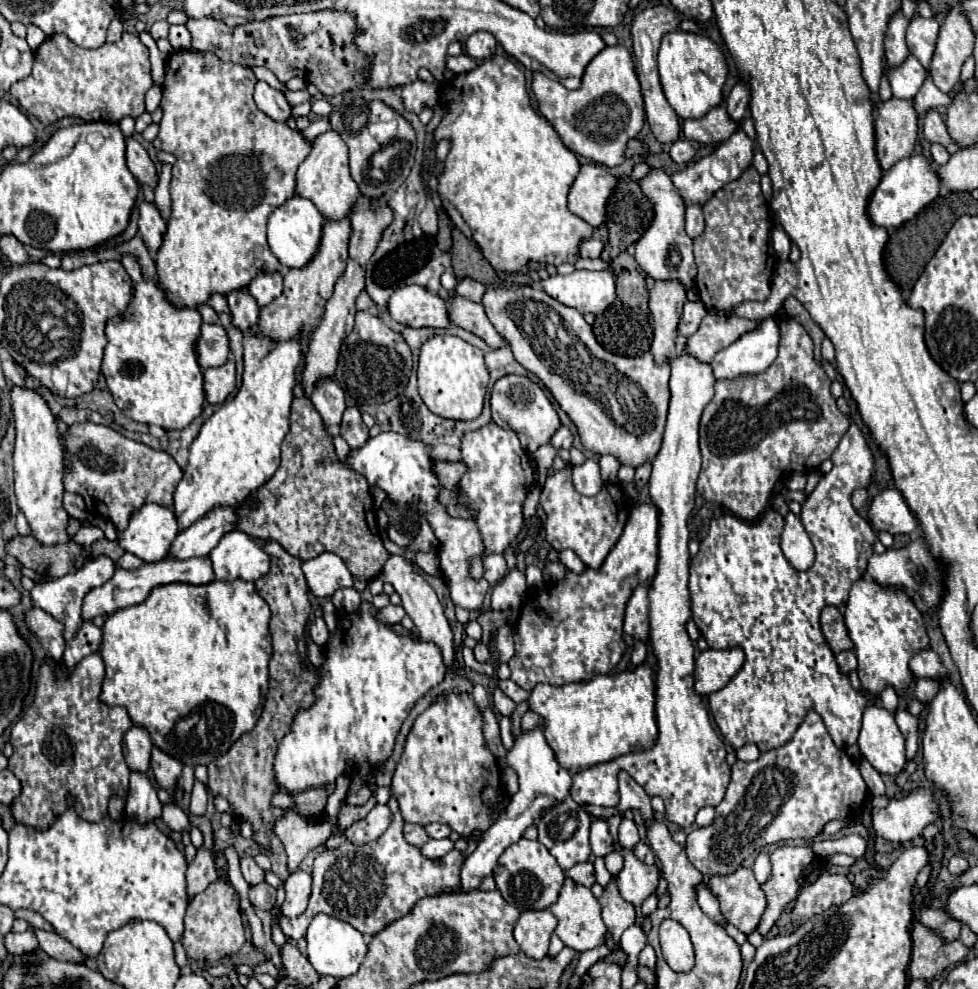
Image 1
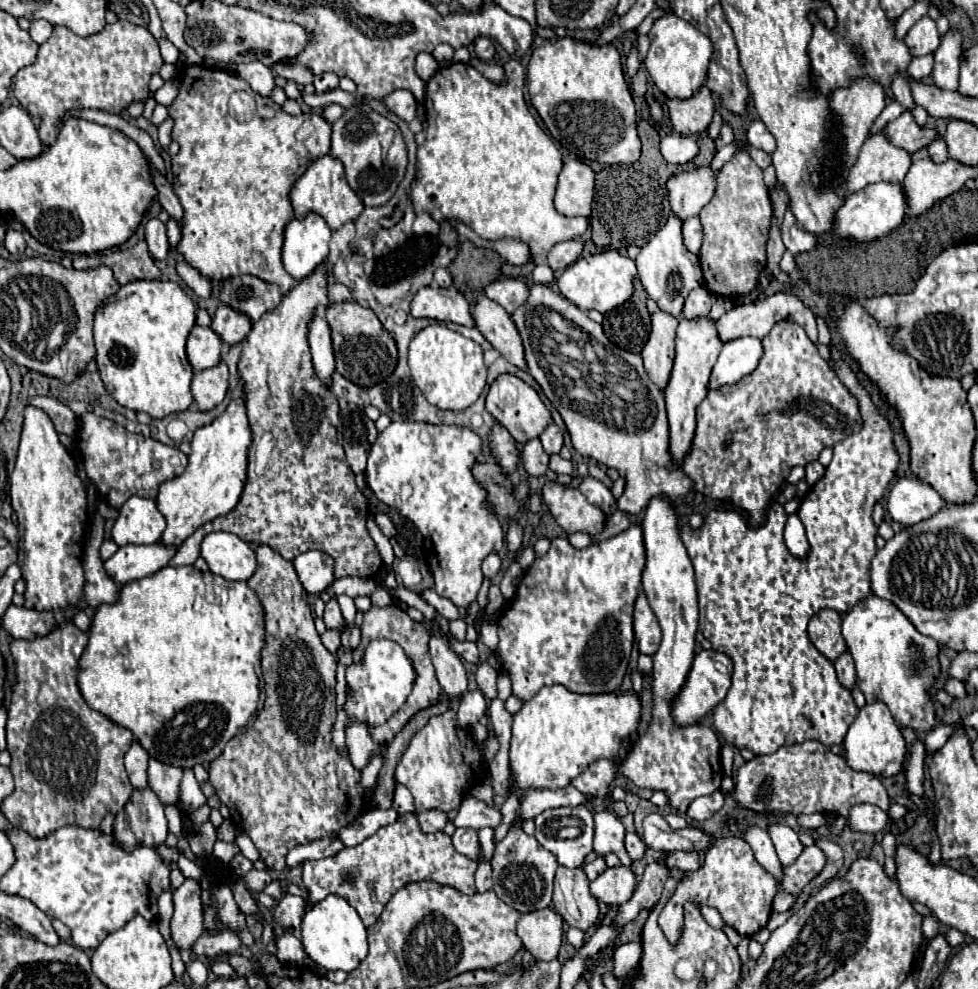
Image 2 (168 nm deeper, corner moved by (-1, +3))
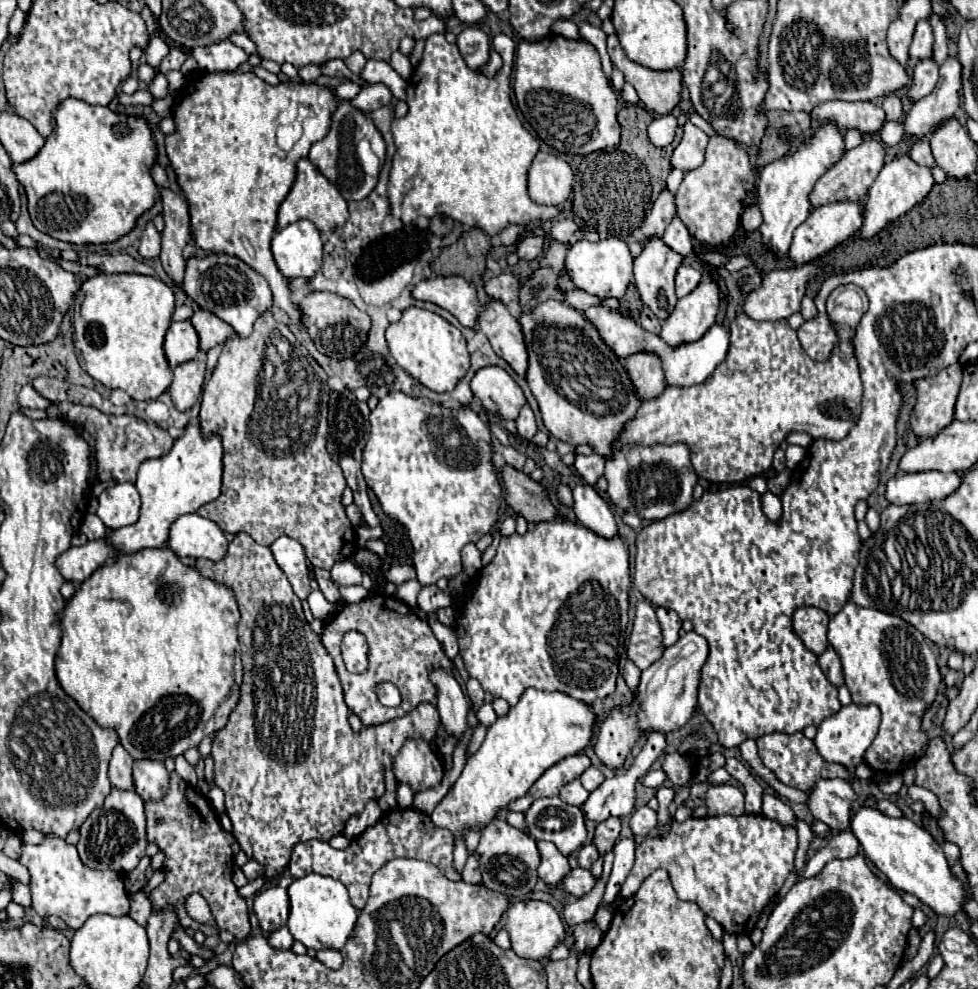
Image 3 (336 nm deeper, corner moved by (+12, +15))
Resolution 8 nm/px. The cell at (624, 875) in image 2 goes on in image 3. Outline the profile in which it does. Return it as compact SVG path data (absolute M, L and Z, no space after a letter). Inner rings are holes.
M576 867L572 869L564 879L562 879L562 887L566 893L574 895L574 897L582 897L584 893L588 893L592 887L594 887L596 879L592 877L590 871L582 869L582 867Z

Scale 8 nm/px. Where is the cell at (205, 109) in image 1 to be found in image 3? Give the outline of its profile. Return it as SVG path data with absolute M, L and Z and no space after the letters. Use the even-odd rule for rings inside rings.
M224 71L204 73L196 77L196 91L186 93L184 99L180 99L178 107L174 109L174 121L178 125L178 131L166 137L166 153L178 175L178 185L186 193L190 205L192 235L196 239L196 245L204 251L236 255L238 259L248 263L254 271L264 275L266 281L270 283L274 305L286 311L298 325L302 315L300 309L290 301L288 279L274 265L274 257L270 253L270 237L274 235L276 229L278 207L286 199L286 193L294 183L296 163L308 155L308 149L314 141L322 139L328 133L330 113L334 113L334 105L338 105L334 89L318 83L288 81L288 83L268 85L264 79L256 77L254 73L242 73L242 75L224 73ZM300 99L302 105L308 105L314 115L308 116L303 121L303 131L298 143L290 151L282 151L276 145L276 129L280 123L290 123L296 119Z

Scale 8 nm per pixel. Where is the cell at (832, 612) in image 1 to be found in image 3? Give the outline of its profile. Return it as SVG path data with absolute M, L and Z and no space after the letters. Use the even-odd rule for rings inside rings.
M798 607L792 615L792 629L804 643L804 647L816 655L822 655L828 647L826 629L828 615L818 607Z

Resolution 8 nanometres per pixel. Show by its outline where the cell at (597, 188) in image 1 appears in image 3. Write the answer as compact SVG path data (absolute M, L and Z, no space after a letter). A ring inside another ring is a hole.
M538 151L528 169L528 195L542 205L562 207L572 193L574 173L570 165L552 153Z

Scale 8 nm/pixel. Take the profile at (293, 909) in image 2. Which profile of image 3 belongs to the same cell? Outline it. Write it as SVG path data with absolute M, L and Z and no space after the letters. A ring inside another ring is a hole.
M272 885L260 891L254 899L254 913L262 931L272 933L288 921L288 893L280 885Z

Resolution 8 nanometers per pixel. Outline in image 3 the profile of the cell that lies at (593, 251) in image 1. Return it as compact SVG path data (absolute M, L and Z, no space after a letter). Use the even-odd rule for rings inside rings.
M528 235L524 237L518 247L516 247L516 255L520 259L526 259L526 261L532 261L532 259L538 259L544 251L544 237L538 237L538 235Z

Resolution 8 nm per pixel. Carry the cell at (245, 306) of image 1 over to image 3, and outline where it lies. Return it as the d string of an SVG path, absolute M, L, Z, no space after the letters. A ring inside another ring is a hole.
M198 309L192 319L190 319L192 327L196 329L198 333L198 339L200 339L200 351L208 351L216 345L222 345L226 343L230 337L232 337L232 327L226 325L222 319L218 319L214 313L210 311L204 311L204 309Z

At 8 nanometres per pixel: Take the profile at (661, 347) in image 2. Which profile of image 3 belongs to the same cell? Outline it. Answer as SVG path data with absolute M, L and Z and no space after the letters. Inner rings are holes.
M636 353L626 359L626 373L642 401L660 397L666 389L660 359L654 353Z

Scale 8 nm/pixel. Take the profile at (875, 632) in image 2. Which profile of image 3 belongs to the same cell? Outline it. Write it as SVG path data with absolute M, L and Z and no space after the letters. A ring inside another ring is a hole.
M848 601L844 609L830 619L828 643L842 661L844 681L852 701L856 705L876 705L882 711L880 731L870 749L866 749L864 763L876 773L902 773L910 763L916 763L922 747L928 743L928 735L920 723L942 681L926 637L900 617L856 607Z

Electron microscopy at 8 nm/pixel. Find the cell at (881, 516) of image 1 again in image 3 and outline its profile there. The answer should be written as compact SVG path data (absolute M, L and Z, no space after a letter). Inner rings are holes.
M896 473L896 477L888 481L886 499L894 505L912 505L934 499L946 499L958 489L960 483L962 479L958 473Z

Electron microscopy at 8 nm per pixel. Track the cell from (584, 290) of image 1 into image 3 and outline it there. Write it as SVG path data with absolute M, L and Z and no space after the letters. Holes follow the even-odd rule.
M608 237L598 243L580 239L570 247L570 251L566 255L566 273L570 275L574 285L578 289L584 289L586 293L598 295L602 299L606 299L606 297L620 299L626 293L628 285L634 281L632 265L634 265L634 257L630 255L628 245L616 237Z

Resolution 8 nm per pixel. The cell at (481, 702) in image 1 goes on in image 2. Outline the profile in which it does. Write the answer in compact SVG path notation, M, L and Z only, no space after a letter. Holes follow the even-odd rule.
M467 691L457 709L457 723L461 727L473 727L483 715L487 715L487 699L477 691Z

